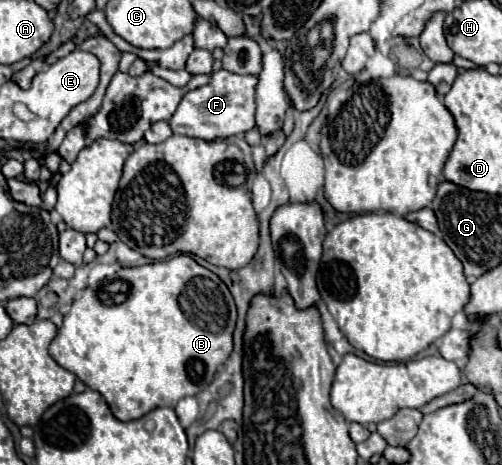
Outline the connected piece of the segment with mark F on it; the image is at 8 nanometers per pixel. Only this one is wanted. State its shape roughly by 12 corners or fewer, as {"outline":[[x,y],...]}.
{"outline":[[216,71],[188,91],[174,133],[224,139],[252,129],[256,75]]}

